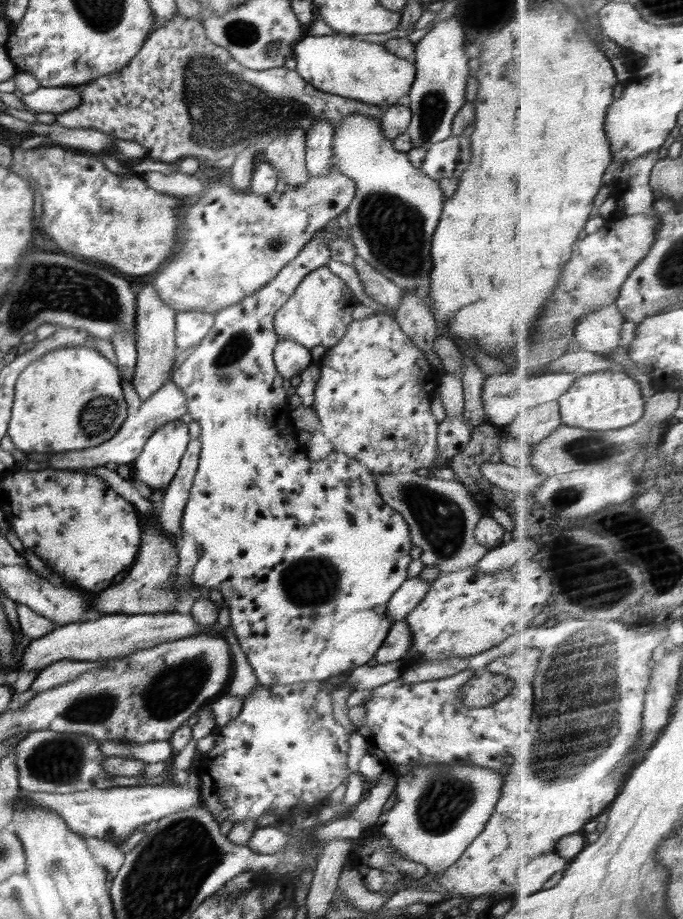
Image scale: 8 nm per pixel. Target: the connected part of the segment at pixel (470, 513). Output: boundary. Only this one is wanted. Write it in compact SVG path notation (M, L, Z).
M428 472L384 473L376 475L376 486L384 503L401 514L409 526L413 545L422 549L424 566L437 566L441 574L450 574L477 562L489 551L474 536L483 508L470 496L458 479L442 480Z

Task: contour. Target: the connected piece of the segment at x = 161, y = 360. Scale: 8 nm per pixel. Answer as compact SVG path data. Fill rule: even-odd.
M148 282L136 294L137 320L135 331L135 344L137 347L137 366L132 384L140 400L146 400L166 383L178 350L175 346L175 315L170 306L160 299L154 286Z

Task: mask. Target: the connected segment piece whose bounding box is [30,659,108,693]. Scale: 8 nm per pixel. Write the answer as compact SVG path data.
M64 659L52 662L52 664L38 672L30 689L35 693L40 693L54 686L72 681L72 679L80 676L83 672L100 667L100 665L106 665L106 663L108 663L108 659L106 661L75 661Z

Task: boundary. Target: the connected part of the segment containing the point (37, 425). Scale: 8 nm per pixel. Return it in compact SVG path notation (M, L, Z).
M82 346L60 348L50 350L50 354L44 354L20 374L15 384L7 436L12 439L14 447L25 455L31 452L61 453L84 450L112 438L130 412L122 393L118 368L112 362L97 349Z

